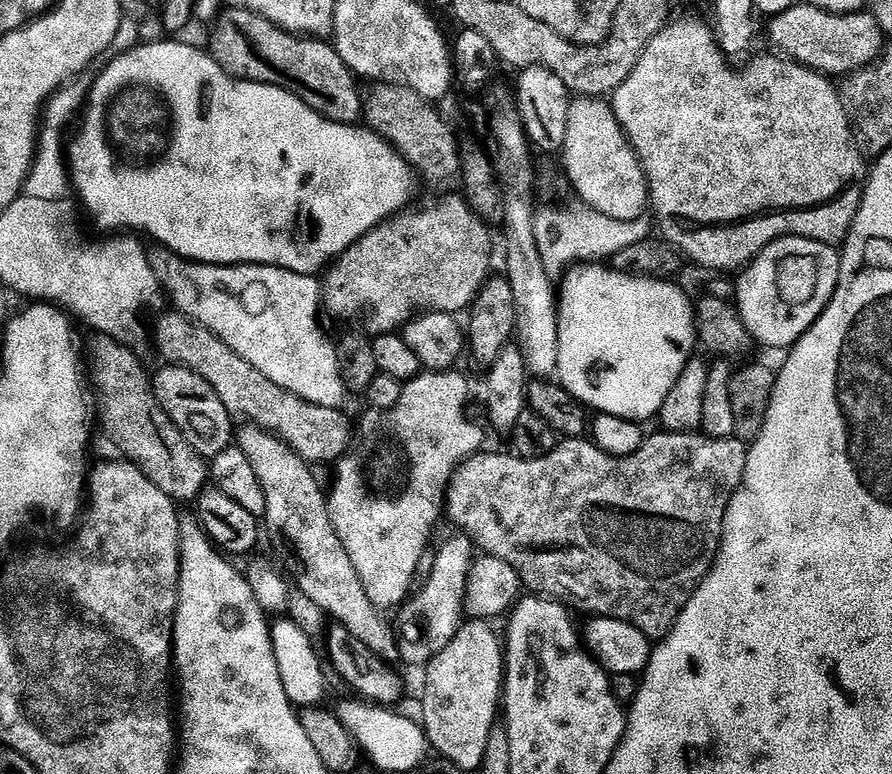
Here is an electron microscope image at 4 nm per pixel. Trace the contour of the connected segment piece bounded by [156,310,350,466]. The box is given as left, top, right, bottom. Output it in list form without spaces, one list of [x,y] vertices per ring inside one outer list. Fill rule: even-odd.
[[[169,310],[164,317],[156,324],[156,348],[160,356],[168,364],[178,364],[181,368],[188,368],[194,374],[198,374],[222,398],[226,410],[231,412],[233,417],[245,416],[249,425],[262,428],[265,432],[271,432],[280,437],[289,448],[294,449],[298,455],[311,466],[317,464],[335,465],[340,457],[349,451],[350,445],[344,440],[344,427],[350,423],[348,416],[343,416],[340,408],[327,408],[318,406],[314,402],[306,402],[298,398],[293,392],[285,392],[282,386],[270,382],[266,374],[254,370],[250,362],[246,362],[226,342],[222,342],[208,328],[201,324],[195,324],[193,320],[183,312]]]

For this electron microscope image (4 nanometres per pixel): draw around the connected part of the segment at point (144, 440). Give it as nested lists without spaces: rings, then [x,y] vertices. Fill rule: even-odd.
[[[99,334],[93,335],[92,345],[86,348],[86,356],[92,359],[92,372],[90,368],[90,380],[96,383],[96,392],[100,395],[100,420],[104,423],[104,432],[125,452],[127,459],[136,467],[141,468],[174,502],[180,500],[195,501],[200,493],[204,491],[210,480],[210,468],[206,463],[205,457],[199,456],[192,449],[190,442],[174,426],[174,422],[164,412],[164,407],[156,401],[156,393],[153,385],[150,383],[150,376],[144,373],[144,368],[140,365],[140,360],[135,356],[133,349],[127,344],[119,344],[117,340],[111,340],[108,336]]]

